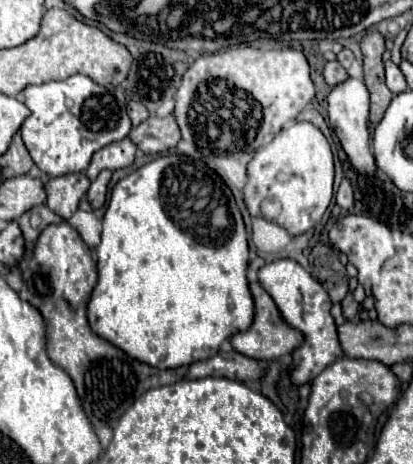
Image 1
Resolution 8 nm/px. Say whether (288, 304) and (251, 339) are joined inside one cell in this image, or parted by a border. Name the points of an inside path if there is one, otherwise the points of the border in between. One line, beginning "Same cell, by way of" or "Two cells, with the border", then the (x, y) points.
Two cells, with the border (258, 282), (273, 298), (275, 305), (277, 305), (278, 310), (281, 312), (282, 318), (291, 327), (296, 327), (304, 335), (303, 344), (290, 358)

